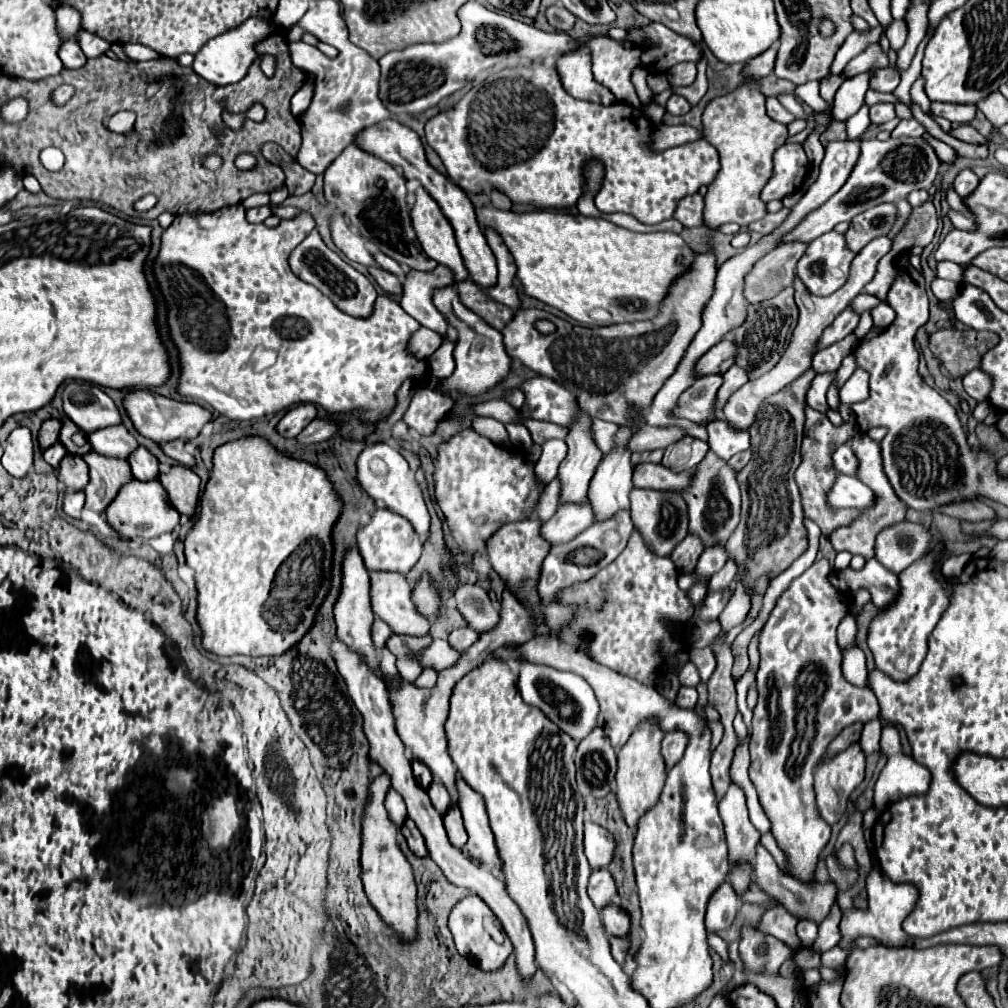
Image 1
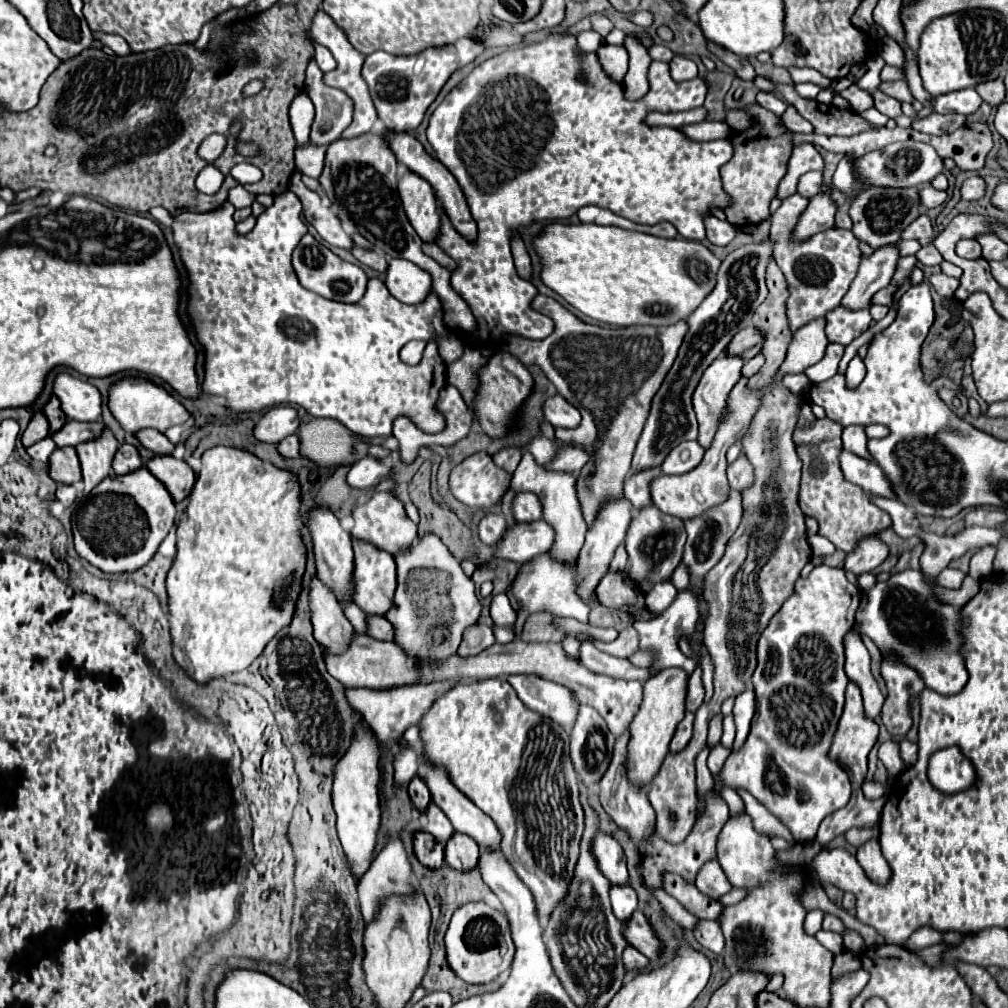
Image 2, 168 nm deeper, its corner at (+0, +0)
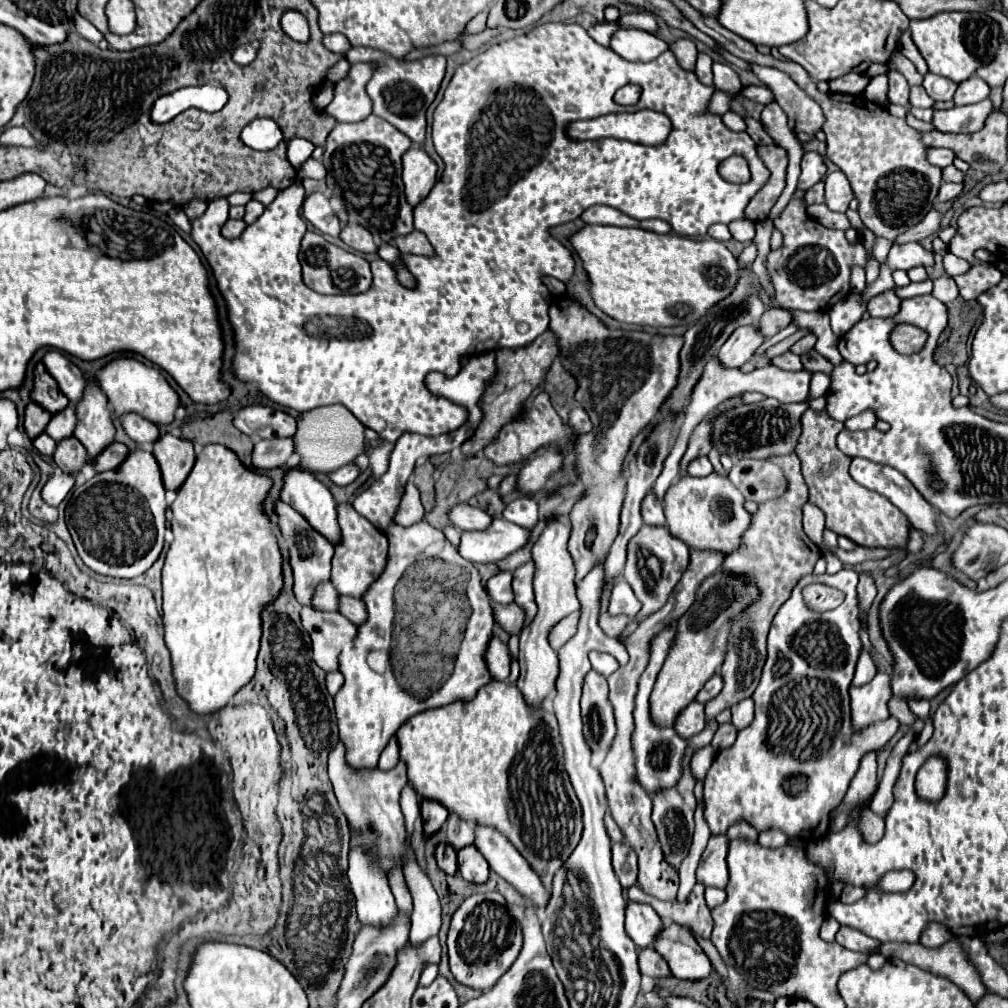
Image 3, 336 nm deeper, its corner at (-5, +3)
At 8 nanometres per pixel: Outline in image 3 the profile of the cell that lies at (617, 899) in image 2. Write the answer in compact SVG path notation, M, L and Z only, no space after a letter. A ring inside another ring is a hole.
M629 902L625 910L625 932L637 948L653 946L661 930L663 930L663 920L649 904Z

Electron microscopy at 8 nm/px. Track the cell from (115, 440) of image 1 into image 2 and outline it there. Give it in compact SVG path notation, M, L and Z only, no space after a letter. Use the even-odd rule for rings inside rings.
M68 421L62 431L54 433L52 439L58 443L58 447L76 447L78 443L88 443L90 439L98 439L98 435L102 435L104 431L104 423L96 421L96 423L80 423L80 421Z

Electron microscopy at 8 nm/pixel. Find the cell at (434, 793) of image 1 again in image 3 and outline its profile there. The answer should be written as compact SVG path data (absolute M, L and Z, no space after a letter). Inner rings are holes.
M449 814L449 818L447 818L447 842L455 850L461 850L461 848L471 846L475 842L475 832L465 820L459 820L459 816Z

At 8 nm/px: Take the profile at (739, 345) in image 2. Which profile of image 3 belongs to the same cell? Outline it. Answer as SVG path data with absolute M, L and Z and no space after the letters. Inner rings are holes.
M779 308L765 310L765 314L761 316L761 322L759 322L759 330L763 332L765 338L771 338L779 330L787 328L791 322L793 322L793 314L789 310L783 310L783 308L781 310Z

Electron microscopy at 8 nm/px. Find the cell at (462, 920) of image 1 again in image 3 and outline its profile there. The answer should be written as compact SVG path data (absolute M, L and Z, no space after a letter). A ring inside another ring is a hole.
M499 892L473 894L457 908L451 918L447 936L451 974L459 984L487 992L517 960L521 944L521 928L517 920L509 914L507 900Z

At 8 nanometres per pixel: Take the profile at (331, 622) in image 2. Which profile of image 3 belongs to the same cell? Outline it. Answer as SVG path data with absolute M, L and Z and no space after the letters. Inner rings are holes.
M281 500L275 502L275 512L279 516L281 544L289 552L289 564L291 564L291 570L293 570L293 592L295 592L299 604L311 606L311 592L313 592L315 584L319 584L323 580L329 580L331 558L333 558L333 544L325 536L315 532L311 528L311 524L299 512L295 512L295 508L291 508L289 504L285 504Z

